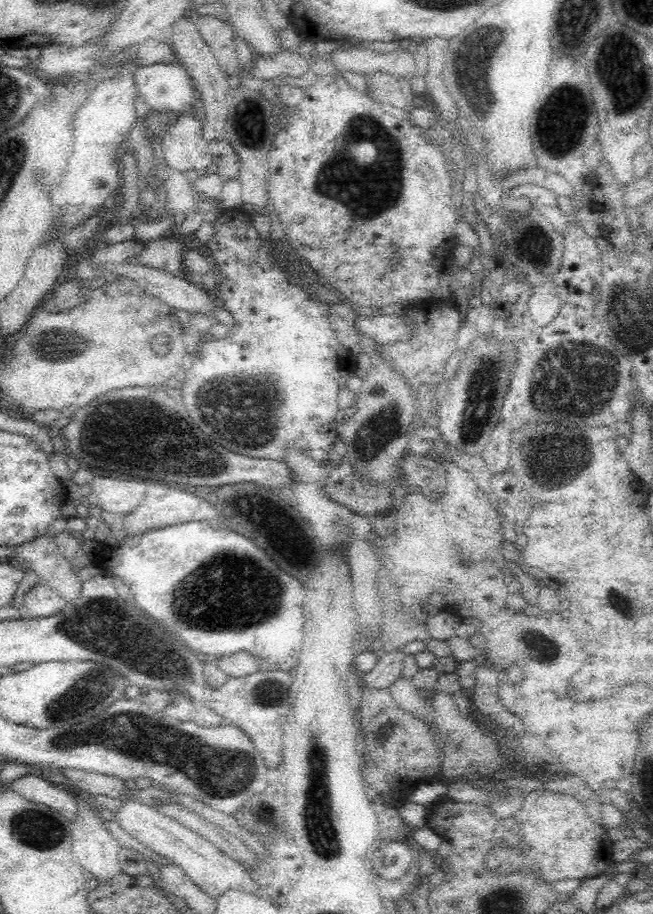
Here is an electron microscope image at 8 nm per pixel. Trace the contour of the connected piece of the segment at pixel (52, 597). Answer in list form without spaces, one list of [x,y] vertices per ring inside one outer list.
[[[44,582],[30,587],[23,597],[23,612],[27,617],[48,617],[62,611],[68,604],[60,595]]]

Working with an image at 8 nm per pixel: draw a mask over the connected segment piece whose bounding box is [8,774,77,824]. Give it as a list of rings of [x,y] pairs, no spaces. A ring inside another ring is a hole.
[[[34,774],[16,778],[8,785],[26,801],[48,806],[58,811],[72,824],[77,820],[77,803],[74,791],[67,787],[56,785],[56,783]]]

